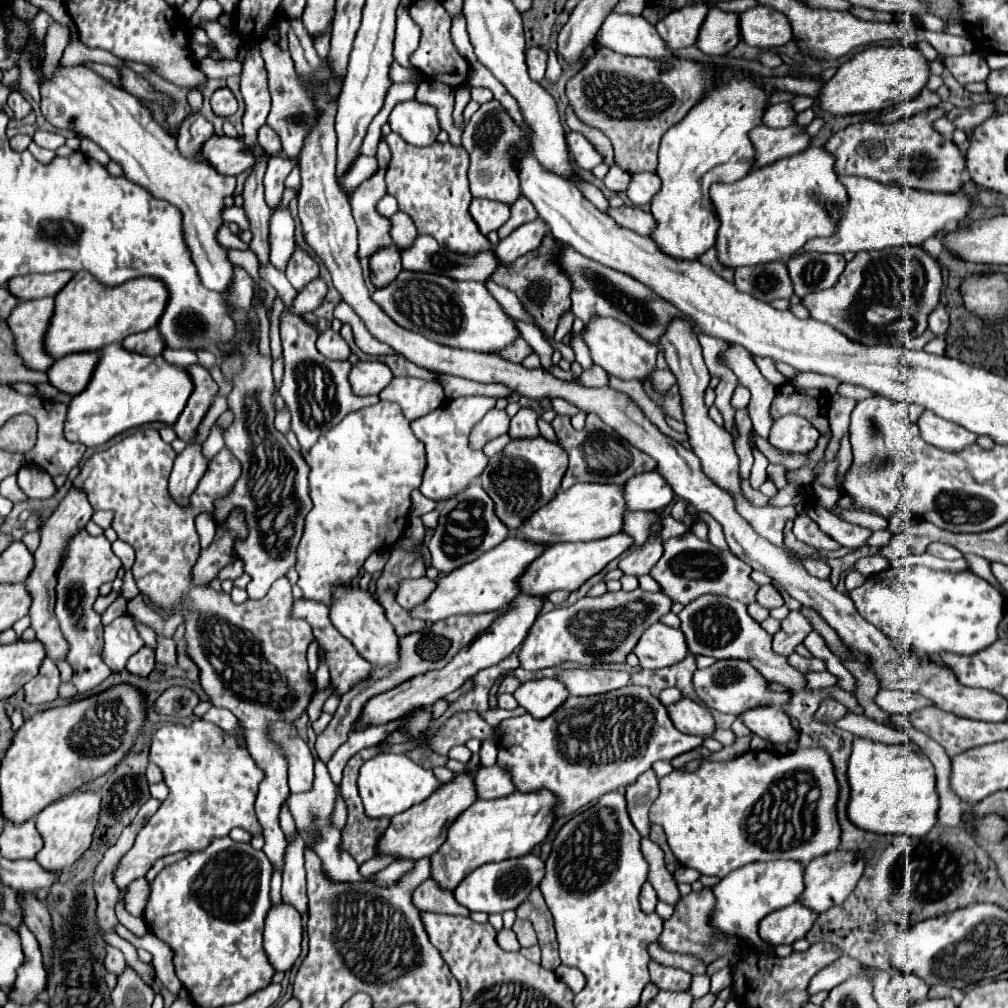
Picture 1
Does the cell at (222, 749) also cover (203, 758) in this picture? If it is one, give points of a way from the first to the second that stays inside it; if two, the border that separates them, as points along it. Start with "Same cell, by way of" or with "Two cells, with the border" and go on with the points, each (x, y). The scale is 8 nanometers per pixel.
Same cell, by way of (212, 749)

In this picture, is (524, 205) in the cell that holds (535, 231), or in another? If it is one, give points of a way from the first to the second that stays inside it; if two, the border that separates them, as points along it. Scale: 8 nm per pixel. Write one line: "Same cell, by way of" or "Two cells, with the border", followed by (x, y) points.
Two cells, with the border (501, 239), (509, 236), (521, 224), (532, 222), (538, 217)

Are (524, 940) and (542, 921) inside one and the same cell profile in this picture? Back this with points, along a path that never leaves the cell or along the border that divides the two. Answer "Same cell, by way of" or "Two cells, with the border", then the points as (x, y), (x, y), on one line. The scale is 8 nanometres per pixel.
Two cells, with the border (516, 918), (528, 920), (529, 922), (531, 922), (533, 928), (535, 929), (535, 932), (537, 933), (538, 945)

